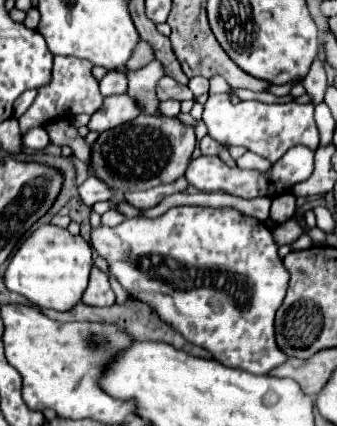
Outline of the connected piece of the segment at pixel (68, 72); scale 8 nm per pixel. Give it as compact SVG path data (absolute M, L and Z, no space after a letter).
M54 56L54 72L52 82L46 88L38 90L36 100L32 106L18 118L20 132L26 134L32 128L44 126L58 118L74 118L78 114L94 114L102 106L102 94L98 92L98 82L90 74L92 64L86 64L86 60L78 60L74 56Z

